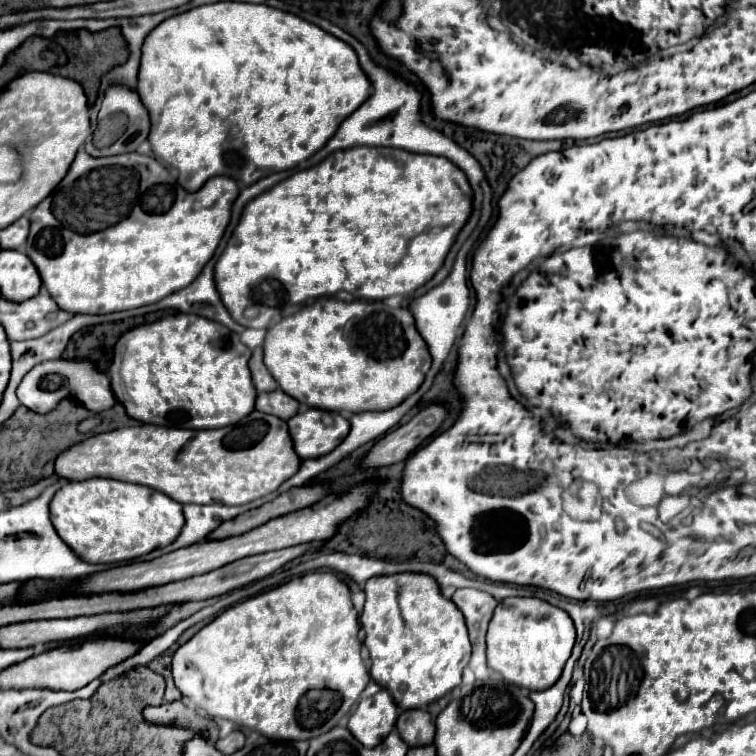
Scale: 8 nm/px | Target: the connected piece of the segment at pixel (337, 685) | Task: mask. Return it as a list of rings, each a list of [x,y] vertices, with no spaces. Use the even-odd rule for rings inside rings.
[[[311,572],[311,574],[295,578],[295,580],[283,584],[283,586],[279,586],[275,590],[269,590],[265,594],[259,594],[255,598],[249,598],[245,602],[239,602],[239,604],[227,608],[213,622],[203,626],[189,642],[179,646],[177,652],[173,654],[175,686],[181,690],[183,696],[187,696],[199,708],[205,708],[209,712],[209,716],[213,716],[213,718],[227,718],[231,722],[243,724],[243,726],[247,726],[251,730],[257,730],[263,736],[273,738],[273,740],[311,740],[311,738],[315,738],[319,734],[325,734],[333,726],[337,726],[349,714],[351,706],[359,700],[359,694],[365,690],[365,686],[371,680],[369,672],[363,666],[361,654],[359,654],[361,642],[357,640],[357,632],[359,632],[357,612],[355,612],[353,602],[351,602],[349,586],[343,580],[339,580],[335,574],[331,574],[331,572]]]

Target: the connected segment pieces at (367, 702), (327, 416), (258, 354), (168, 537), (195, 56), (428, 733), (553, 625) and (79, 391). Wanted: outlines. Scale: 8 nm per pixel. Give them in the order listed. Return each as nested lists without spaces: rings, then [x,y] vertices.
[[[379,690],[375,696],[365,698],[357,704],[349,716],[349,732],[363,746],[377,746],[387,738],[395,724],[395,702],[387,690]]]
[[[307,408],[305,412],[289,418],[289,434],[295,444],[295,452],[299,458],[317,458],[341,444],[341,440],[349,434],[349,420],[345,420],[339,412]]]
[[[255,348],[253,356],[249,360],[249,368],[251,368],[251,376],[253,376],[253,384],[259,392],[271,392],[277,390],[277,382],[275,378],[269,374],[267,366],[263,364],[263,348]]]
[[[89,478],[83,482],[67,482],[65,486],[61,486],[51,500],[51,522],[57,534],[61,536],[61,540],[79,558],[91,564],[129,562],[153,552],[155,548],[169,546],[179,536],[185,524],[181,516],[181,504],[169,498],[167,494],[161,494],[159,490],[153,490],[141,484],[129,484],[129,482],[111,480],[111,478]]]
[[[215,2],[215,4],[191,8],[183,14],[177,14],[165,22],[161,22],[161,26],[157,30],[153,30],[153,34],[149,34],[149,38],[145,38],[137,92],[141,94],[141,98],[149,110],[149,116],[153,118],[153,130],[149,134],[153,154],[159,160],[163,160],[165,164],[177,168],[181,186],[189,192],[195,192],[213,176],[229,176],[229,178],[249,186],[273,172],[295,168],[299,162],[307,160],[317,150],[321,150],[333,138],[333,134],[339,130],[341,122],[349,114],[353,114],[371,96],[371,80],[359,66],[355,50],[347,42],[325,32],[323,28],[319,28],[291,12],[283,12],[283,10],[265,6],[265,4]]]
[[[405,710],[397,718],[395,730],[407,746],[427,746],[435,738],[435,722],[425,710]]]
[[[505,598],[497,604],[497,610],[487,630],[487,666],[503,676],[505,682],[527,690],[547,690],[557,682],[565,662],[575,646],[575,626],[565,610],[551,606],[539,598]]]
[[[65,358],[45,360],[33,366],[29,374],[25,374],[25,378],[21,380],[17,388],[17,398],[29,410],[39,412],[39,414],[51,412],[65,398],[79,400],[91,412],[103,412],[115,404],[111,380],[105,372],[101,372],[91,360],[65,360]]]

